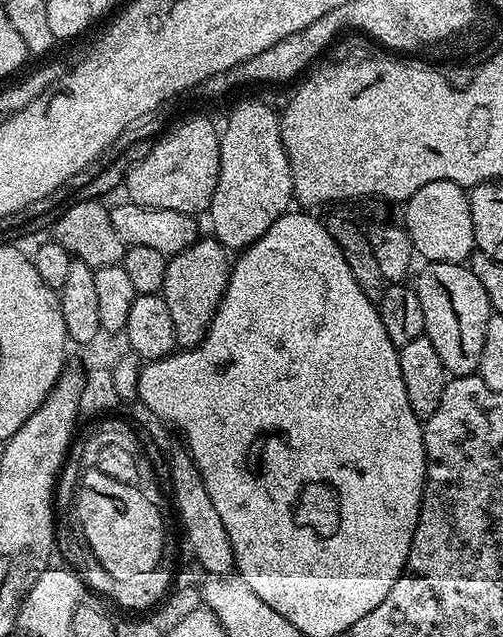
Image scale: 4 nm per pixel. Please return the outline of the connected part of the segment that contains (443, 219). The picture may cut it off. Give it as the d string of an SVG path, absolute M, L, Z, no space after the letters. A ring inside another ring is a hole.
M433 180L433 184L425 184L425 188L417 188L413 196L407 199L402 207L401 225L411 238L416 255L427 262L458 262L466 263L476 249L473 236L473 216L468 191L449 180Z

